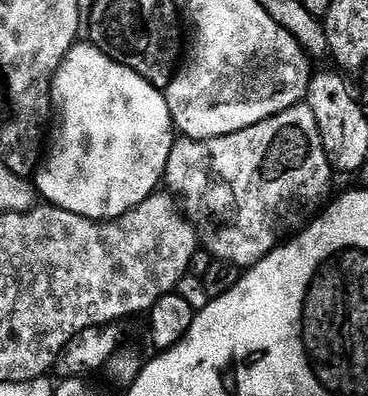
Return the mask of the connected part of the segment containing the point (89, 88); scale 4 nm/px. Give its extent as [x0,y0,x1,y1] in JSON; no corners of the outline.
[35,43,175,221]

